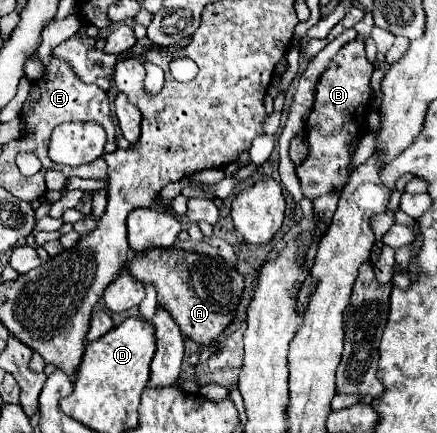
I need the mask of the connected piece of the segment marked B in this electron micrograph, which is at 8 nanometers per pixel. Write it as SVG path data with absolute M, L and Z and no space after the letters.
M351 41L337 51L329 67L319 77L313 111L307 119L309 155L305 163L297 167L301 191L311 201L327 193L343 191L343 187L347 185L347 179L353 171L351 161L355 153L355 139L363 131L365 113L369 111L369 101L373 95L369 83L373 69L375 67L365 57L363 41Z

